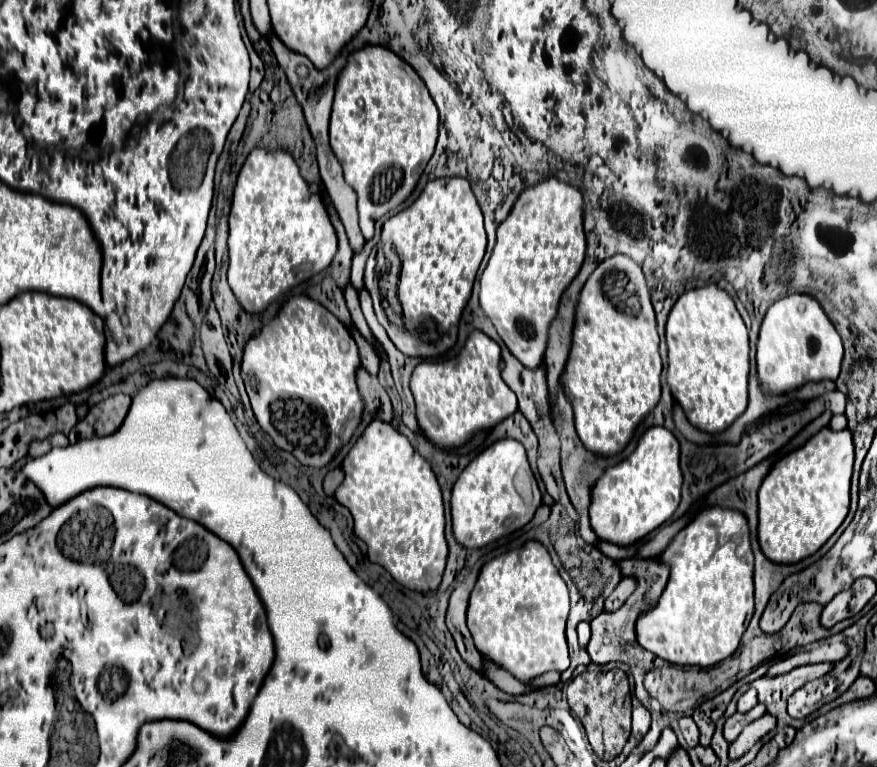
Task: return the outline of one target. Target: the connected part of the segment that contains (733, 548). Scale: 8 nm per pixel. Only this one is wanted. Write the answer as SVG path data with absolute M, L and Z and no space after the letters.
M705 508L673 538L673 542L665 548L661 556L663 560L667 560L667 564L671 564L671 576L657 604L649 608L649 612L639 614L635 622L637 642L661 660L667 660L677 666L707 668L733 656L755 612L751 580L753 552L749 546L749 526L745 516L737 510Z

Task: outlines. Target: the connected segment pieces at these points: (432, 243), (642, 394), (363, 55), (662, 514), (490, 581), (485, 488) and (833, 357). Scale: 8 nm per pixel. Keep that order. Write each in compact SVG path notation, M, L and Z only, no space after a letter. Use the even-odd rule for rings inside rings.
M439 178L433 182L427 182L421 196L403 212L395 214L383 224L381 230L381 244L391 244L401 260L401 272L397 282L397 298L403 308L415 310L417 314L403 314L403 336L391 340L397 344L397 348L405 356L421 356L431 358L447 352L457 342L459 332L459 320L463 314L463 308L471 296L473 280L479 270L479 264L485 254L487 236L483 228L483 214L475 200L475 194L471 190L469 180L465 178Z
M615 254L595 268L581 292L571 352L561 374L583 446L599 456L619 454L637 424L657 406L659 378L659 334L649 288L641 268L631 258Z
M365 46L363 50L357 50L349 56L347 66L339 74L339 88L335 88L329 140L331 150L335 152L337 160L343 166L345 182L357 194L359 226L365 240L373 238L375 222L389 210L403 204L415 190L429 158L433 156L437 134L439 134L437 106L431 100L423 80L405 60L401 60L397 54L381 46Z
M663 426L649 428L635 452L609 468L595 484L589 516L595 534L611 544L631 546L645 538L649 532L667 522L679 506L681 498L681 468L679 468L679 442Z
M531 540L525 546L511 550L503 556L493 558L481 568L477 584L471 592L467 628L473 636L475 648L479 654L507 672L511 672L517 680L529 682L549 670L563 672L569 668L569 652L565 638L565 620L569 616L569 588L555 568L549 552L543 544Z
M503 438L479 452L459 474L451 494L451 528L455 540L465 548L483 548L501 536L523 528L541 506L541 494L527 462L523 444L513 438ZM523 472L531 478L531 504L515 488L515 474Z
M791 294L777 300L767 310L761 322L755 358L761 386L773 394L787 394L807 382L819 382L825 378L837 380L843 360L843 344L815 298L807 294Z

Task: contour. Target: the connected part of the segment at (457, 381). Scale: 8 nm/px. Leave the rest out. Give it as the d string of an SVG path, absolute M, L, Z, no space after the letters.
M473 330L463 346L463 350L454 358L441 359L437 361L424 360L415 366L409 386L415 396L415 406L417 406L417 424L423 436L433 442L439 448L461 448L467 444L477 432L481 430L491 430L495 424L517 412L517 398L513 390L503 382L501 370L499 370L499 360L501 360L501 348L495 340L491 340L487 334L481 330Z

